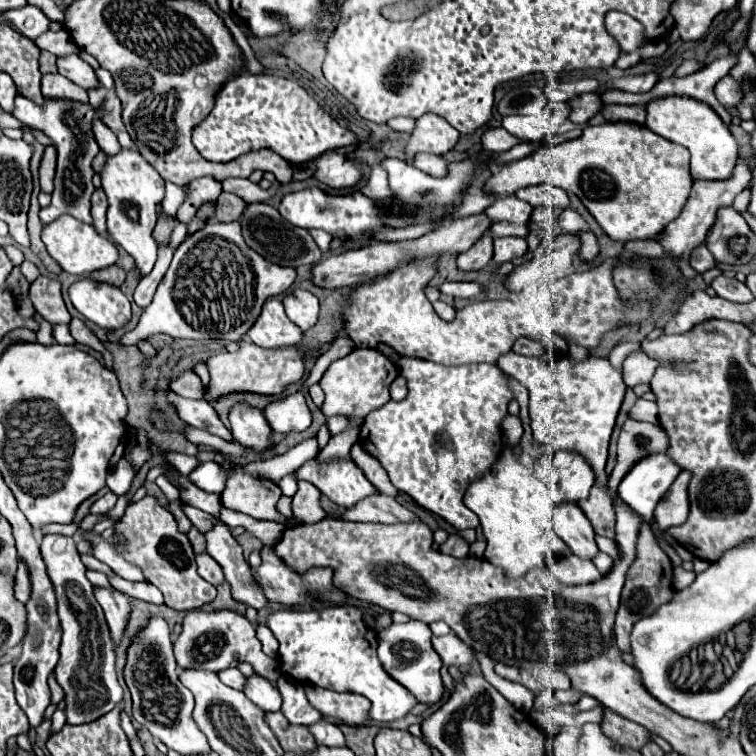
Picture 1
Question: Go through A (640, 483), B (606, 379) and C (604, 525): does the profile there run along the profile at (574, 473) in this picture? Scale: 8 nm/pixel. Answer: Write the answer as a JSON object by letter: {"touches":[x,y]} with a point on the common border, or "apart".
{"A":"apart","B":{"touches":[584,458]},"C":{"touches":[589,492]}}

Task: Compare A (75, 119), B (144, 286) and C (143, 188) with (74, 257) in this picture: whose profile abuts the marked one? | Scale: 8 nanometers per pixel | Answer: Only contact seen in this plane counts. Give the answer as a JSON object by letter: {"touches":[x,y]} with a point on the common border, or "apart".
{"A":{"touches":[70,216]},"B":"apart","C":{"touches":[111,240]}}

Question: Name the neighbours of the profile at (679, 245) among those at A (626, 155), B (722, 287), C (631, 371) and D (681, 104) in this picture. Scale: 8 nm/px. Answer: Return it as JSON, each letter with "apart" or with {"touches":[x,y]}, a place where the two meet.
{"A":{"touches":[682,209]},"B":"apart","C":"apart","D":{"touches":[721,179]}}

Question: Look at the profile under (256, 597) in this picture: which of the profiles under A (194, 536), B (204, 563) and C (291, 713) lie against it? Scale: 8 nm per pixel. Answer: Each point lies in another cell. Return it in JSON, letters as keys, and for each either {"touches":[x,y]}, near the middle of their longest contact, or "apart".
{"A":{"touches":[206,542]},"B":{"touches":[218,564]},"C":"apart"}

